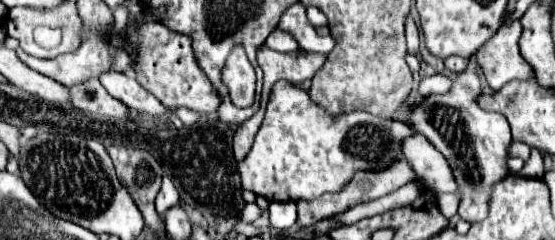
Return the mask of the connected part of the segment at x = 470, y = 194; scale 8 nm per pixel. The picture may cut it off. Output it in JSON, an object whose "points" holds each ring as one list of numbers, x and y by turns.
{"points":[[472,55,468,67,456,75,452,87,446,93,432,93,428,97,422,97,420,101,414,103,404,101,400,105,400,109,404,107,408,109,404,113,406,123,414,131,424,135,450,163,462,191,458,215,468,223,482,221,488,215,490,189,496,181,506,177,508,145,512,141,510,125,506,117,502,117,502,113,484,111,478,105,480,93,482,89,480,89,478,63,476,63,476,55]]}

